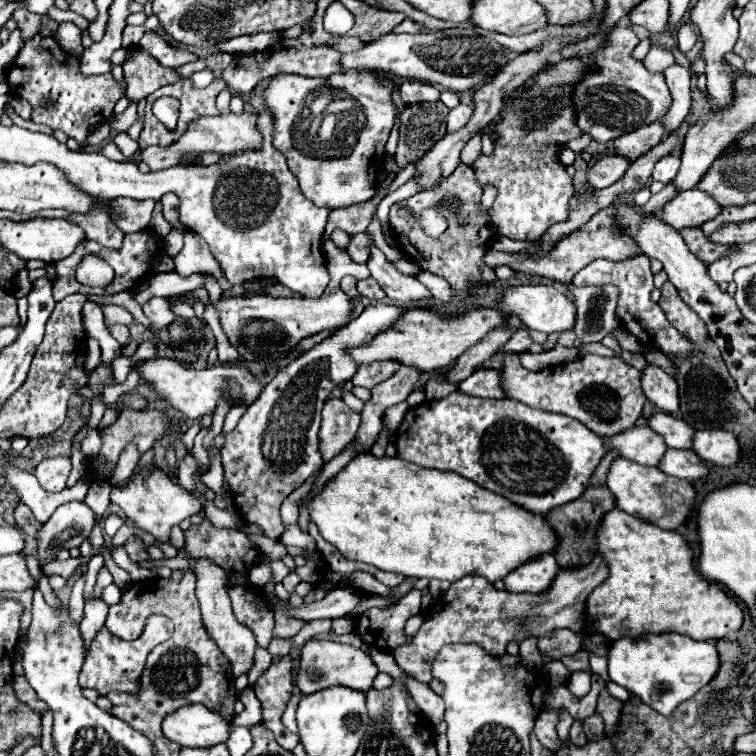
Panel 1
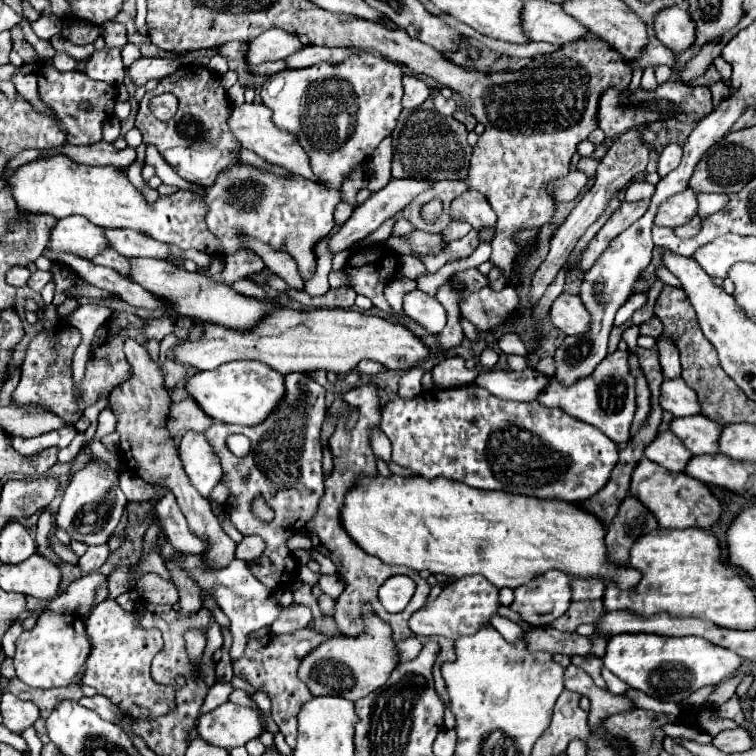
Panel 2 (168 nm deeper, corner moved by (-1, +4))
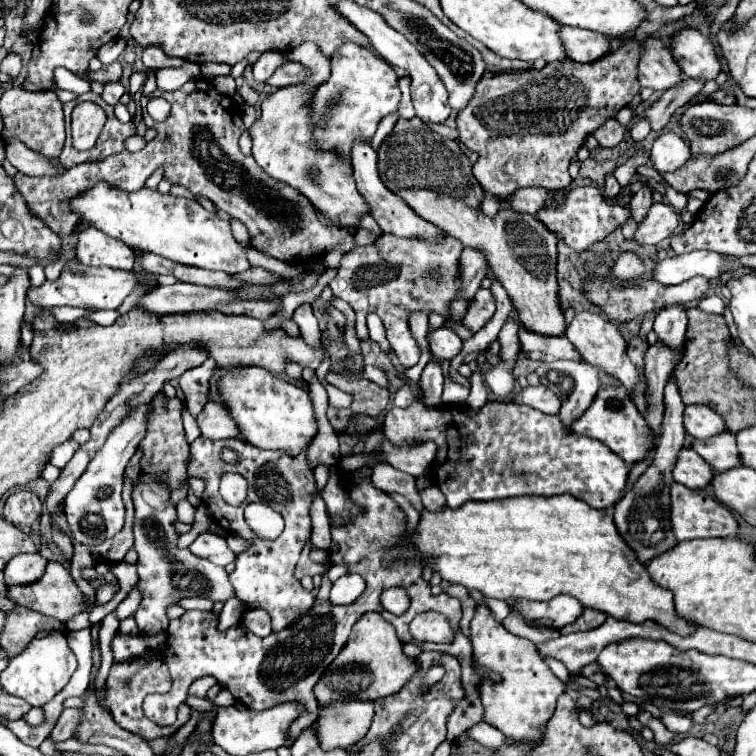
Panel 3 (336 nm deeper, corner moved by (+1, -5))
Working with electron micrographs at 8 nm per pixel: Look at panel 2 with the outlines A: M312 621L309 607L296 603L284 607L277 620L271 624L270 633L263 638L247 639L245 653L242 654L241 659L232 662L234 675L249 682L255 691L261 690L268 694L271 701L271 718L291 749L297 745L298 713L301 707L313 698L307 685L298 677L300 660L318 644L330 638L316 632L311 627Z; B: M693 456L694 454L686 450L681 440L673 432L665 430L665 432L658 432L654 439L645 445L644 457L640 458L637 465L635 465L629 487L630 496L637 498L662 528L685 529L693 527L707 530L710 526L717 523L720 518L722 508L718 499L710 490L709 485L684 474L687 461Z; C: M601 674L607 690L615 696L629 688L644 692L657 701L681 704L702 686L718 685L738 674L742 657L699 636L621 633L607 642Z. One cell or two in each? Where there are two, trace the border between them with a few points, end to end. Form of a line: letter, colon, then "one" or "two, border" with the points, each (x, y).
A: two, border (310, 626), (288, 634), (270, 633)
B: two, border (643, 457), (671, 471), (683, 472)
C: two, border (603, 667), (606, 667), (631, 687)

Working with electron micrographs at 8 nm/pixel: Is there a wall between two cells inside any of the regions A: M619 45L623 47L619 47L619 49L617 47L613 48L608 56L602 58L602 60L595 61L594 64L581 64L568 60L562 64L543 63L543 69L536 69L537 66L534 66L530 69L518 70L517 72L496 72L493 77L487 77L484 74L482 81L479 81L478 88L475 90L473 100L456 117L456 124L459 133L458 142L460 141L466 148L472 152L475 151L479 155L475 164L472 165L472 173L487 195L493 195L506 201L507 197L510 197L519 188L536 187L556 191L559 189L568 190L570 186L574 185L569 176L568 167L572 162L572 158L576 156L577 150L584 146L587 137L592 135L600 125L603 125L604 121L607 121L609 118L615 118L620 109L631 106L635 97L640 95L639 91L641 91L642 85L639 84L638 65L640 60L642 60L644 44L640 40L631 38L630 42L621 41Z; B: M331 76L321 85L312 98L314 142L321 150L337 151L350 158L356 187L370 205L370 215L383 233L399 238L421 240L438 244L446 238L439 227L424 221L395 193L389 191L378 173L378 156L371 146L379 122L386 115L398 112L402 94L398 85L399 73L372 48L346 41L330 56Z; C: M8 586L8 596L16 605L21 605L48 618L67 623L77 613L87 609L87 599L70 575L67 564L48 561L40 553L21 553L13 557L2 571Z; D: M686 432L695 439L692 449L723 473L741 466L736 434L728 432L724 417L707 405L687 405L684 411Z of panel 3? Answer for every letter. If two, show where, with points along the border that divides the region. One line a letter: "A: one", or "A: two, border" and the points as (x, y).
A: one
B: two, border (370, 142), (365, 139), (357, 139), (350, 146), (350, 157)
C: two, border (48, 561), (45, 571), (33, 583), (8, 586)
D: two, border (727, 432), (721, 432), (709, 439), (695, 440)

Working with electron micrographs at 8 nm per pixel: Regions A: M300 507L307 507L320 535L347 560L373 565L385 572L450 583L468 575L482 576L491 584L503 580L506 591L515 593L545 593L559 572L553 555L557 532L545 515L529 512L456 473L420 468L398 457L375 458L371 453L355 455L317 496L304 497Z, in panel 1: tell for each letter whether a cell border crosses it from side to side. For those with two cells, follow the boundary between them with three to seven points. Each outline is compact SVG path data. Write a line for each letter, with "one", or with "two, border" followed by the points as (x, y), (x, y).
A: two, border (552, 554), (543, 553), (532, 558), (514, 568), (502, 579)

